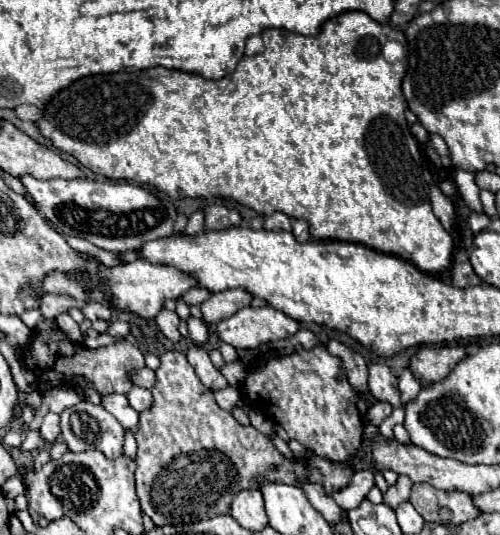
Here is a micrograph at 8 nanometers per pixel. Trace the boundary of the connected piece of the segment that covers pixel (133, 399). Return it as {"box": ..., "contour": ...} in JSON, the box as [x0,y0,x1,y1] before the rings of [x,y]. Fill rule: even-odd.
{"box":[127,386,153,412],"contour":[[[133,386],[133,388],[129,390],[129,394],[127,394],[127,400],[129,400],[129,404],[131,404],[131,408],[133,408],[133,410],[143,412],[143,410],[147,410],[147,408],[151,406],[153,396],[151,396],[151,392],[149,392],[147,388]]]}

